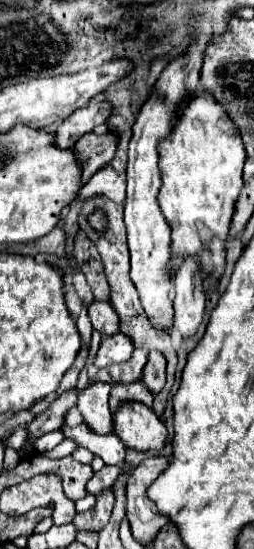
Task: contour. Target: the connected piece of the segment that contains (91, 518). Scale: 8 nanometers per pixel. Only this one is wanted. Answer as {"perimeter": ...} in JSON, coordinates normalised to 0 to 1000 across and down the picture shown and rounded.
{"perimeter":[[[421,887],[421,891],[406,891],[406,894],[382,902],[374,923],[358,923],[350,931],[319,931],[319,934],[295,938],[287,956],[295,956],[303,964],[335,964],[335,967],[398,967],[398,964],[421,956],[421,945],[429,945],[429,938],[437,938],[445,916],[453,916],[445,891]]]}

